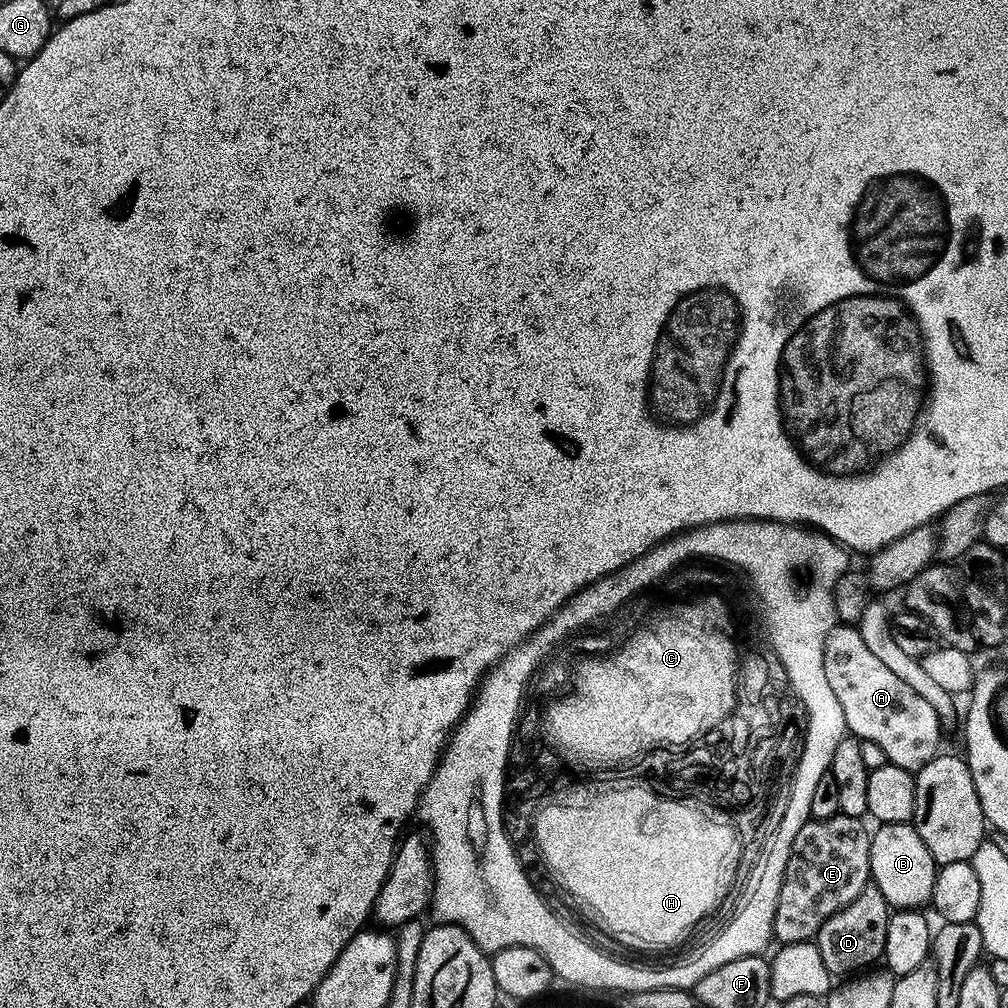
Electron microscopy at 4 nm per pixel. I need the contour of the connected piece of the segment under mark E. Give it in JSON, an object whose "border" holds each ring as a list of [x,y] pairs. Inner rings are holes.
{"border":[[[839,814],[825,820],[811,819],[794,838],[792,857],[786,862],[782,890],[772,923],[773,937],[780,944],[811,941],[831,916],[838,914],[870,882],[870,828],[858,816]]]}

